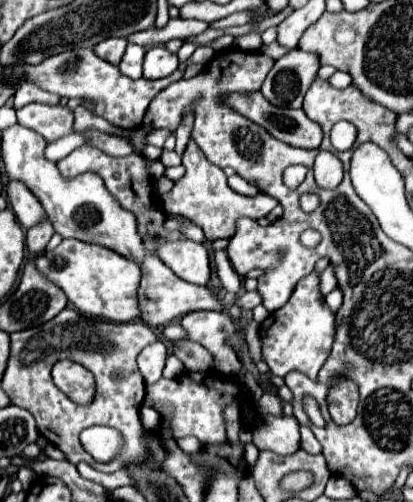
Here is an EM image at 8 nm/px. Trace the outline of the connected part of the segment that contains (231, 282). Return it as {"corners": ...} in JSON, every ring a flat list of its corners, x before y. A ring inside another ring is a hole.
{"corners":[[220,249,214,253,214,259,216,259,216,271,218,271,218,277,224,285,226,291,232,291,232,293,240,293,242,289,242,279,240,275,234,271,234,267,230,265,228,261,228,255,226,255,226,249]]}

